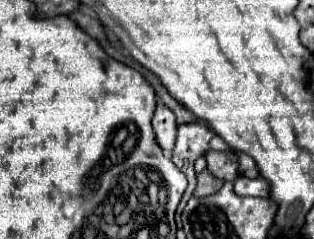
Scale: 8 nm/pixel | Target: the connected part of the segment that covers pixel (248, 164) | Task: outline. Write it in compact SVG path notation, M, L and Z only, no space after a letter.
M237 152L237 160L239 160L239 174L249 176L249 178L257 178L257 176L259 176L253 158L249 158L249 156L243 154L243 152Z

